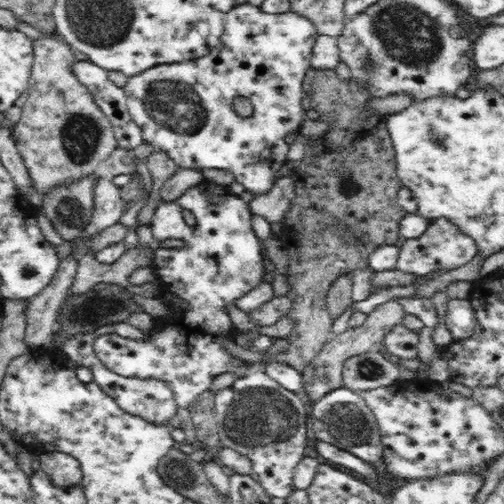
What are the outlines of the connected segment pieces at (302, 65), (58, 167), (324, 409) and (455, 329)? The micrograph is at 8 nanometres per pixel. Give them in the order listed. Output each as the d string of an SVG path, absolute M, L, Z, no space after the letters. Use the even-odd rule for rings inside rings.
M247 2L230 10L224 18L224 25L221 43L215 46L216 50L212 49L212 52L204 58L198 58L196 62L174 63L172 66L154 66L152 70L145 70L144 74L128 77L128 84L123 87L123 90L127 97L126 106L132 121L141 127L143 140L152 145L154 151L166 152L176 165L185 169L218 168L218 170L229 171L235 176L235 181L240 182L240 186L244 186L244 194L252 194L252 198L256 198L268 194L275 185L274 182L280 180L280 174L284 174L284 170L288 170L288 152L290 144L292 144L292 142L288 142L288 134L299 132L302 123L307 119L304 111L304 77L308 68L311 67L310 58L312 58L312 50L319 34L316 25L300 13L290 10L282 14L268 14L260 10L259 6ZM239 96L248 98L252 103L252 107L254 107L252 116L241 118L232 109L234 98Z
M44 34L44 38L34 40L28 100L22 106L22 117L11 130L30 179L42 196L52 186L67 185L101 171L102 162L119 147L110 120L96 105L88 88L73 74L76 58L72 49L56 34Z
M346 387L335 388L320 400L312 403L312 432L317 440L350 452L366 462L375 465L381 463L384 447L380 441L380 429L376 422L376 415L356 391Z
M450 299L444 321L454 340L470 338L474 334L476 315L469 299Z

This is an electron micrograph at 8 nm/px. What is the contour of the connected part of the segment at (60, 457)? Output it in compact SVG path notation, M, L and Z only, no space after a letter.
M44 451L37 457L40 472L48 473L56 485L70 486L82 482L83 472L80 461L64 451Z

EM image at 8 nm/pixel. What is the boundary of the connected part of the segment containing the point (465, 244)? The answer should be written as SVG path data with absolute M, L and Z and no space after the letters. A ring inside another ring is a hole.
M436 218L431 220L428 228L419 237L413 239L402 240L398 245L400 256L396 268L408 274L419 274L425 276L434 271L448 271L458 268L470 262L476 253L478 253L478 245L476 241L452 222L445 218Z

